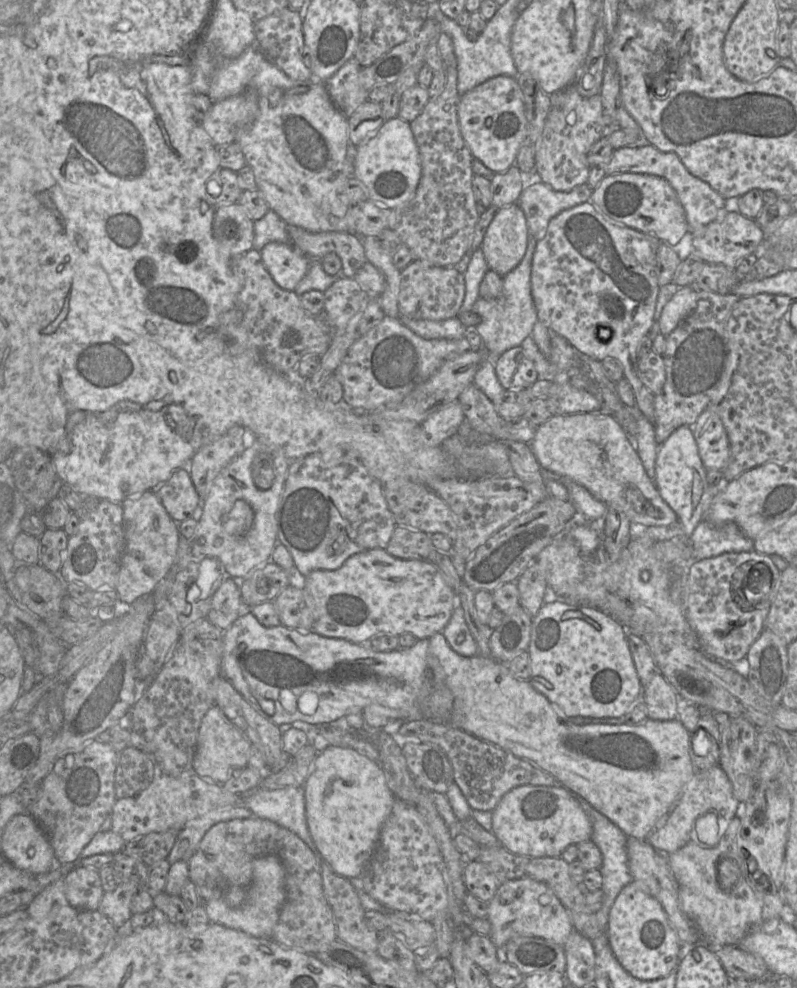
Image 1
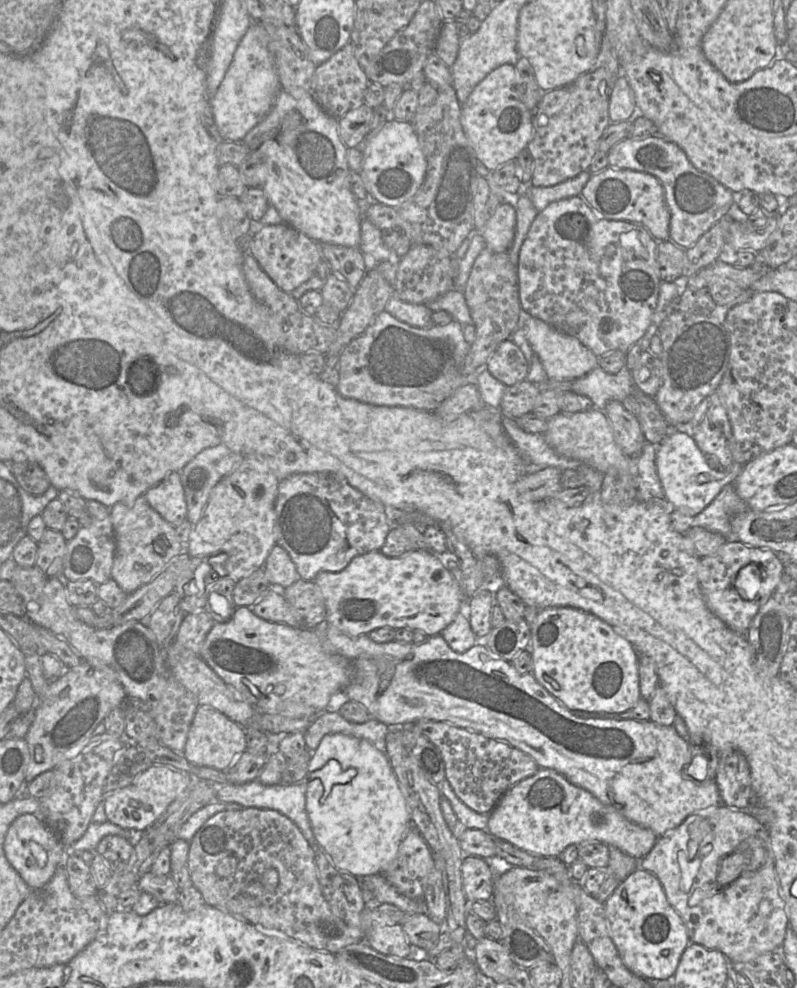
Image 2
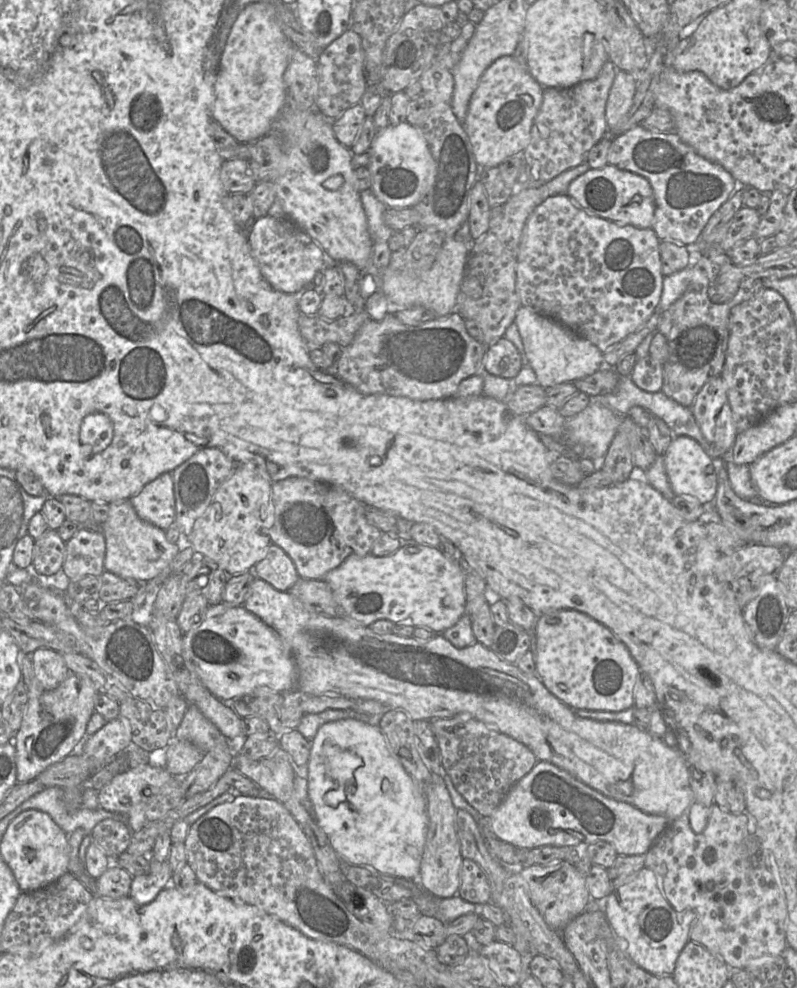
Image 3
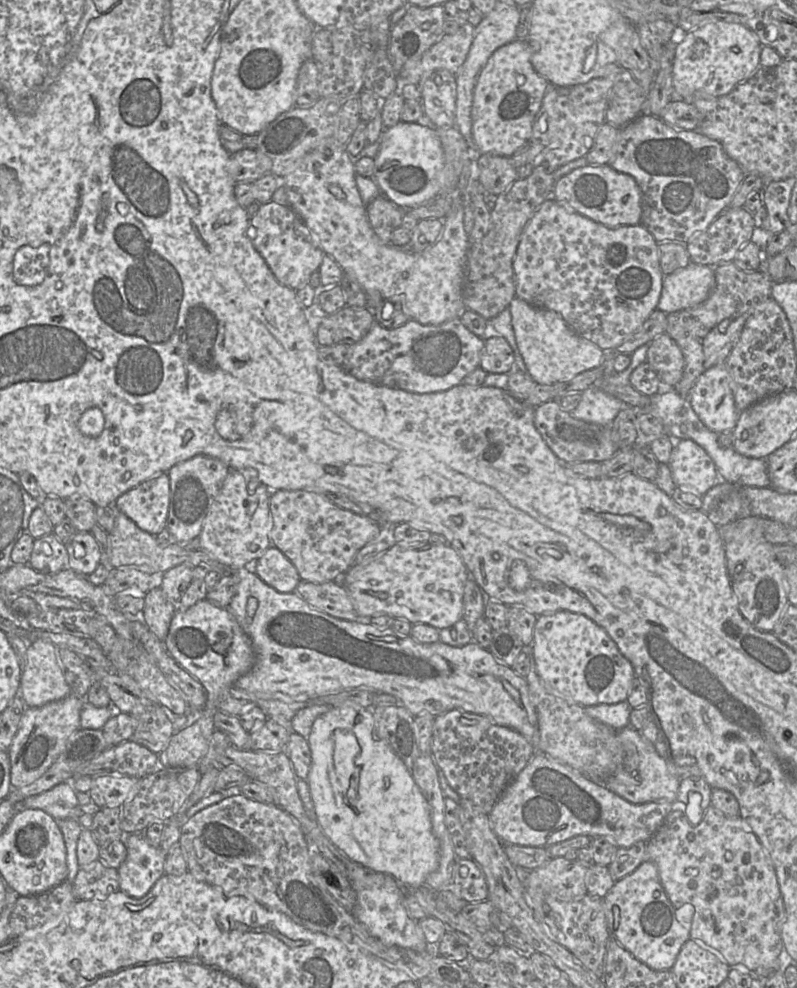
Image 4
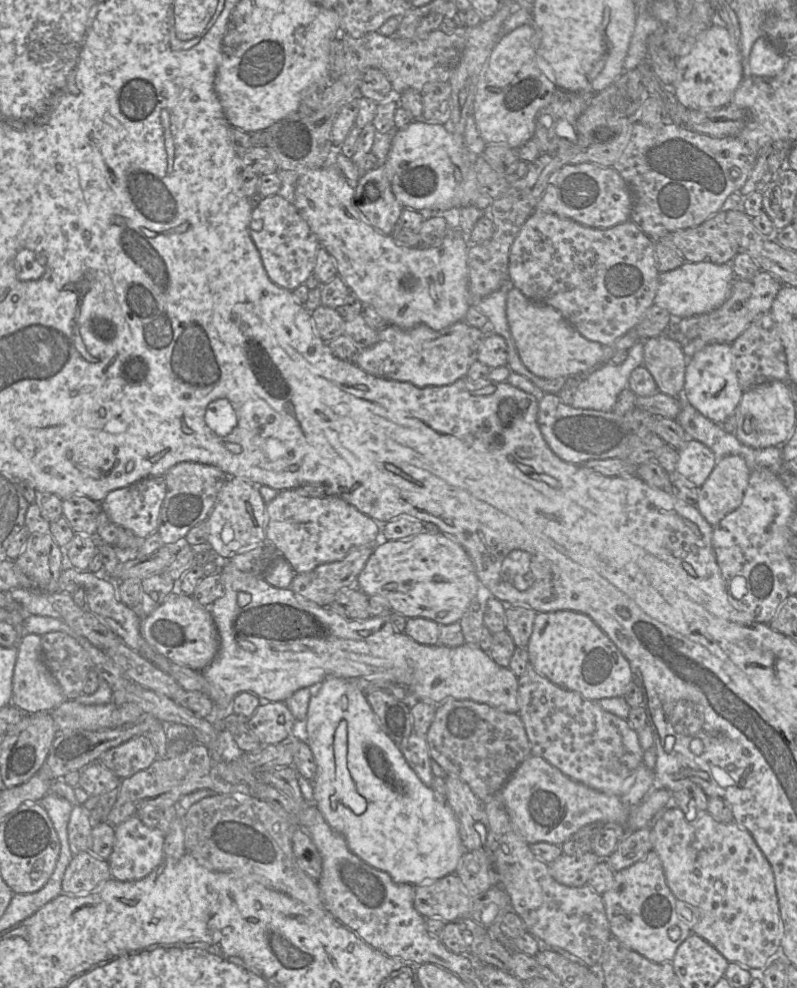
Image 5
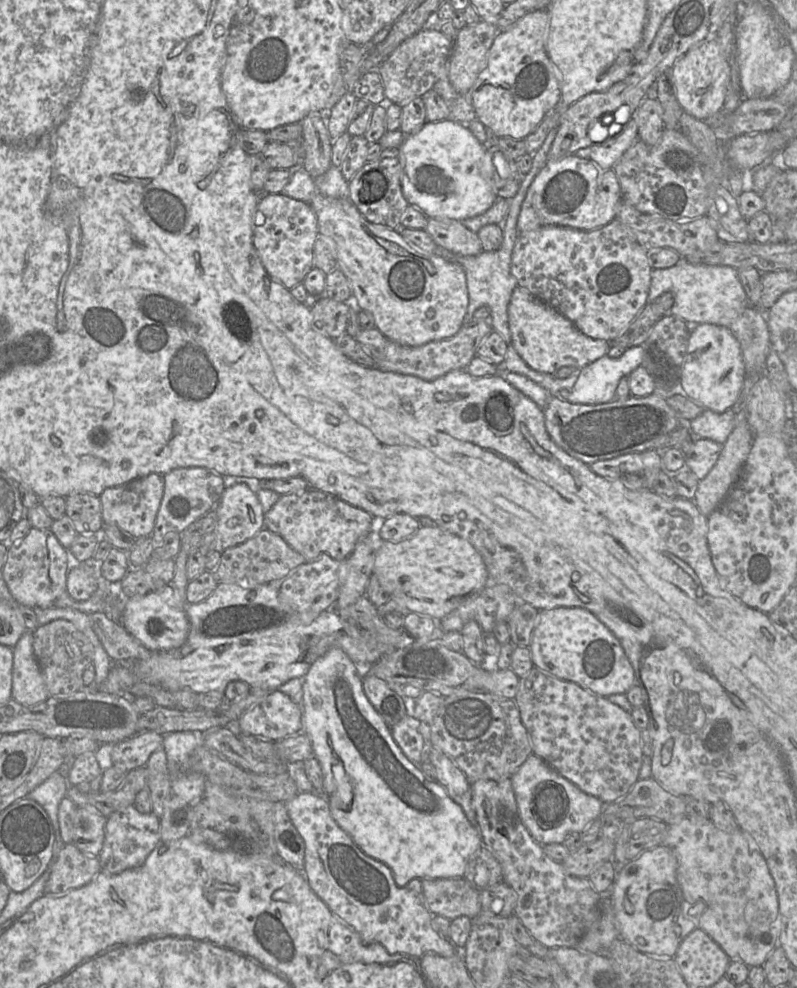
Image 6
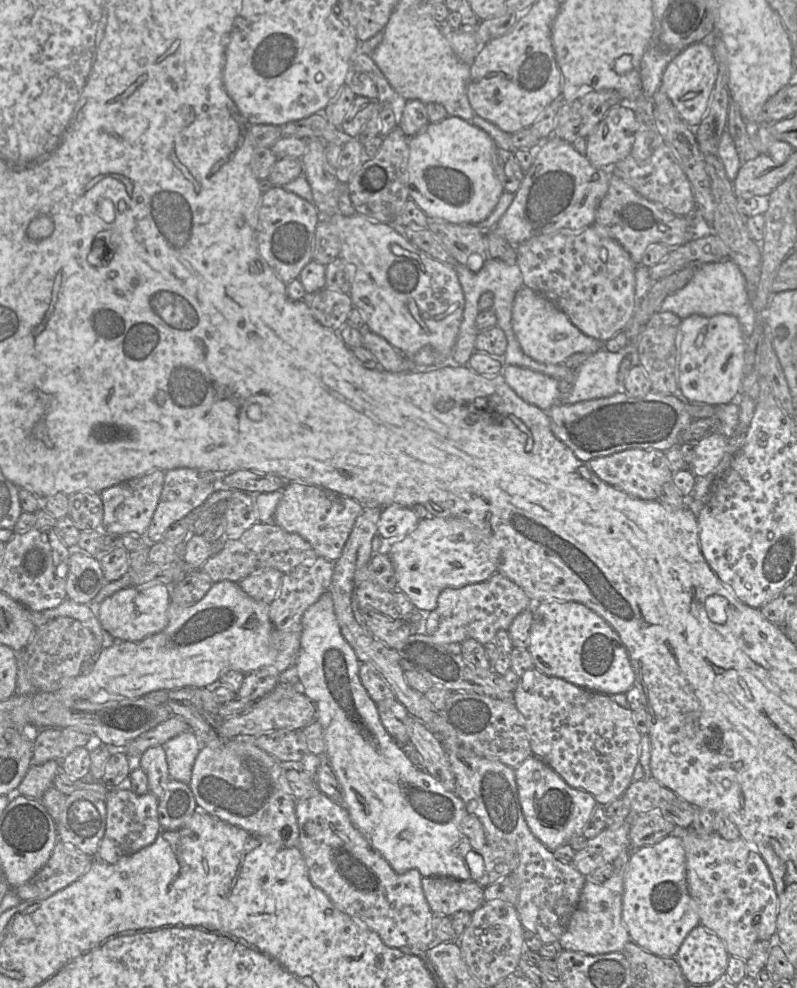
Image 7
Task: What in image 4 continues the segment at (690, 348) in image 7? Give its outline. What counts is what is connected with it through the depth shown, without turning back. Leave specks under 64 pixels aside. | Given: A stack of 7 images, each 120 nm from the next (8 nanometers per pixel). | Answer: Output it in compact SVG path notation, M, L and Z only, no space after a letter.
M725 364L707 369L691 389L689 403L703 424L718 435L736 427L739 412Z

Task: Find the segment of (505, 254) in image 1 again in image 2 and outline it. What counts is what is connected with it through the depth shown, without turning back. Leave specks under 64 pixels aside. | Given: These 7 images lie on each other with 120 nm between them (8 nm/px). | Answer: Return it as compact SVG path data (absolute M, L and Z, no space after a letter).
M508 202L501 203L487 220L481 232L485 247L495 253L507 251L513 243L515 228L514 207Z

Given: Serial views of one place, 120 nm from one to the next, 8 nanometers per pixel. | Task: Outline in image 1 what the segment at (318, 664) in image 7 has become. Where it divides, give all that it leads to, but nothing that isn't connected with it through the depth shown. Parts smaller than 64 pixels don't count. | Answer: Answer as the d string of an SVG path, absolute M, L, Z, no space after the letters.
M329 746L324 749L322 752L318 753L313 767L305 783L304 788L304 797L305 797L305 813L306 821L309 829L309 833L323 859L329 864L329 866L336 872L338 875L343 876L347 879L356 879L360 878L363 875L363 872L367 868L369 862L371 861L380 839L380 834L384 823L389 817L394 802L396 800L393 793L390 791L387 786L385 775L380 767L380 765L364 755L359 754L357 751L350 748L343 748L338 746Z

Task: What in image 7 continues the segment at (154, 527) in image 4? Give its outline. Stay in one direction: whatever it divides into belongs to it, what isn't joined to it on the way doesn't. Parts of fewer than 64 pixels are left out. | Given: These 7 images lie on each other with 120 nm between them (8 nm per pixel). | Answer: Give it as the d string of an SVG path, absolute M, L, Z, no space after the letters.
M153 470L99 493L103 502L101 531L115 535L145 536L162 493L164 478L164 471Z

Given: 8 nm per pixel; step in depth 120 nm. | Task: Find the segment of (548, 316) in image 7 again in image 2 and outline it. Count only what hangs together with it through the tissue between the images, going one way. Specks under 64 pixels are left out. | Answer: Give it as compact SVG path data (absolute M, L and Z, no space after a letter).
M524 316L521 326L525 331L526 339L534 353L540 359L549 381L574 380L582 377L598 367L599 357L584 346L577 338L568 335L548 323L532 317Z

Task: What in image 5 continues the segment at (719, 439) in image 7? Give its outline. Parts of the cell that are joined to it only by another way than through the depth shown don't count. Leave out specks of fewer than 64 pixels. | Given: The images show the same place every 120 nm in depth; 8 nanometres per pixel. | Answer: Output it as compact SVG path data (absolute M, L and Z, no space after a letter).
M689 440L685 447L679 450L679 460L676 472L700 488L716 465L713 451L705 444Z

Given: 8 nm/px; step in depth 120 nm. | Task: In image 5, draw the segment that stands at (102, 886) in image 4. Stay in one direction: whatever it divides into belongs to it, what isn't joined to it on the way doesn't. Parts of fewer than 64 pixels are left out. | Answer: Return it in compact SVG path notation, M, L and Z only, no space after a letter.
M89 851L73 856L62 879L62 894L80 895L100 888L111 879L111 871L106 860Z

